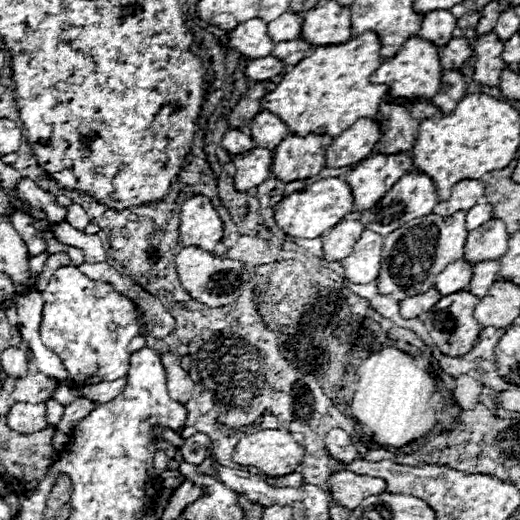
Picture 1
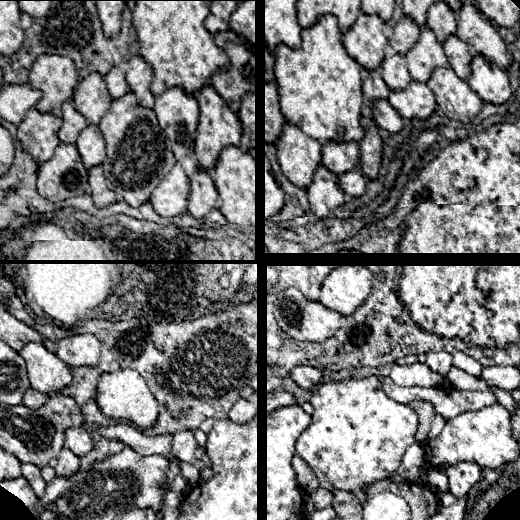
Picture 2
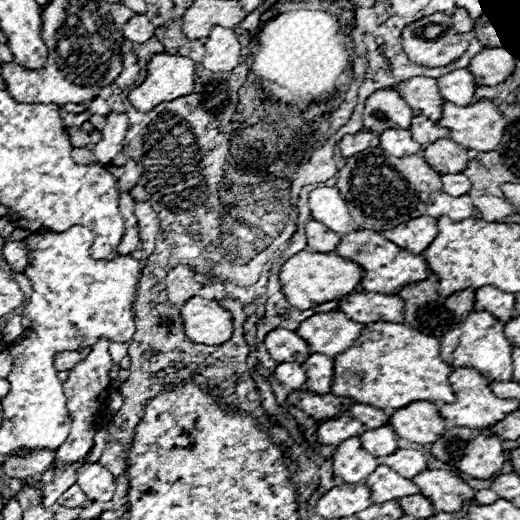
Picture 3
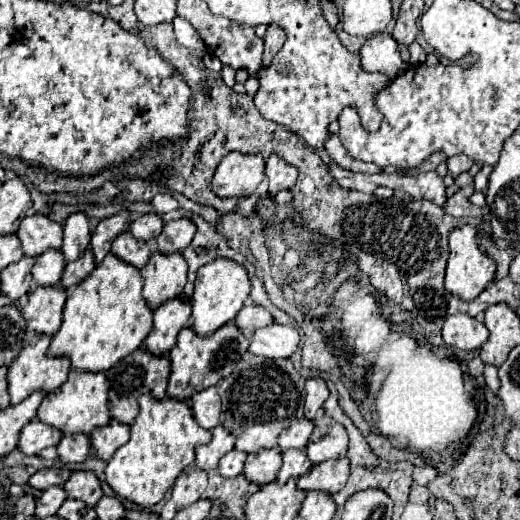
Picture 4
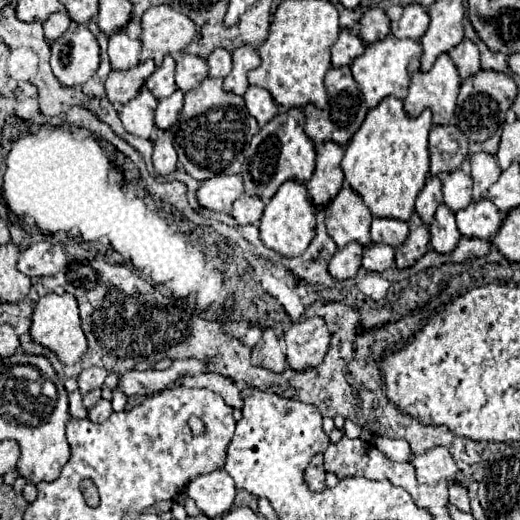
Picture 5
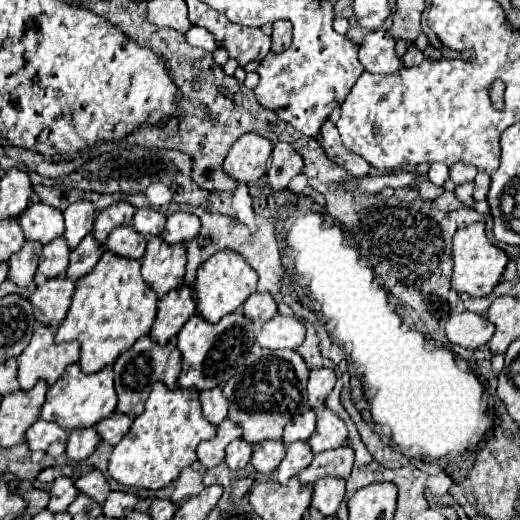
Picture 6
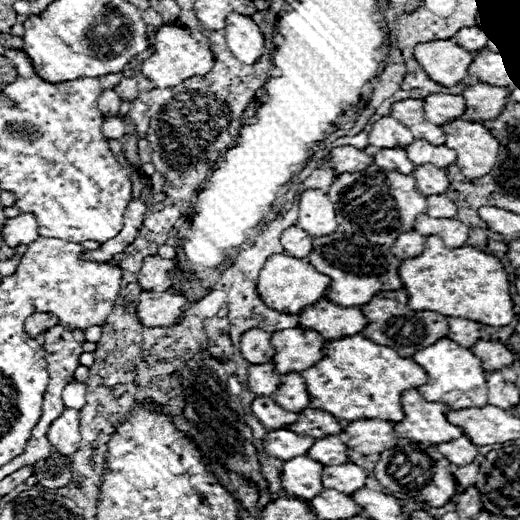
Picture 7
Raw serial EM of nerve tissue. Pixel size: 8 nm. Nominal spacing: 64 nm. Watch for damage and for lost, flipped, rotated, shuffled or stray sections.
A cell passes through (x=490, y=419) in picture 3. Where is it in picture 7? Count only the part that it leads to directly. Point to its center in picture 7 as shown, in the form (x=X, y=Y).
(x=425, y=420)

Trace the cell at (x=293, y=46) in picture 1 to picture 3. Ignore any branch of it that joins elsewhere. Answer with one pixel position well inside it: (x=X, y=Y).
(x=372, y=417)

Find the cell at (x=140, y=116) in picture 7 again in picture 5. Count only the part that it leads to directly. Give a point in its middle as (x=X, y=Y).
(x=94, y=377)

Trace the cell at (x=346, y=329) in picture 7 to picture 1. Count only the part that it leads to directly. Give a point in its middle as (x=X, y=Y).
(x=360, y=141)

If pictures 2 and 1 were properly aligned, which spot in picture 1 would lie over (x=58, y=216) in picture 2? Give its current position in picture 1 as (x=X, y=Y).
(x=424, y=356)

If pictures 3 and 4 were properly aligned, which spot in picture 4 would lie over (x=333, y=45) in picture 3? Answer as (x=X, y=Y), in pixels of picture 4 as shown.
(x=410, y=430)

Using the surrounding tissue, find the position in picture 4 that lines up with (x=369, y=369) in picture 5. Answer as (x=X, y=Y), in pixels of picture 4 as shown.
(x=192, y=122)

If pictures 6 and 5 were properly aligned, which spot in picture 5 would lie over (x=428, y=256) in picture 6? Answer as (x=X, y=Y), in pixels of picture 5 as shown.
(x=102, y=318)

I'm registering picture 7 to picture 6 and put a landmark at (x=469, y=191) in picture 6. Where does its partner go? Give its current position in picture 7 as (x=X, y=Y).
(x=118, y=92)

